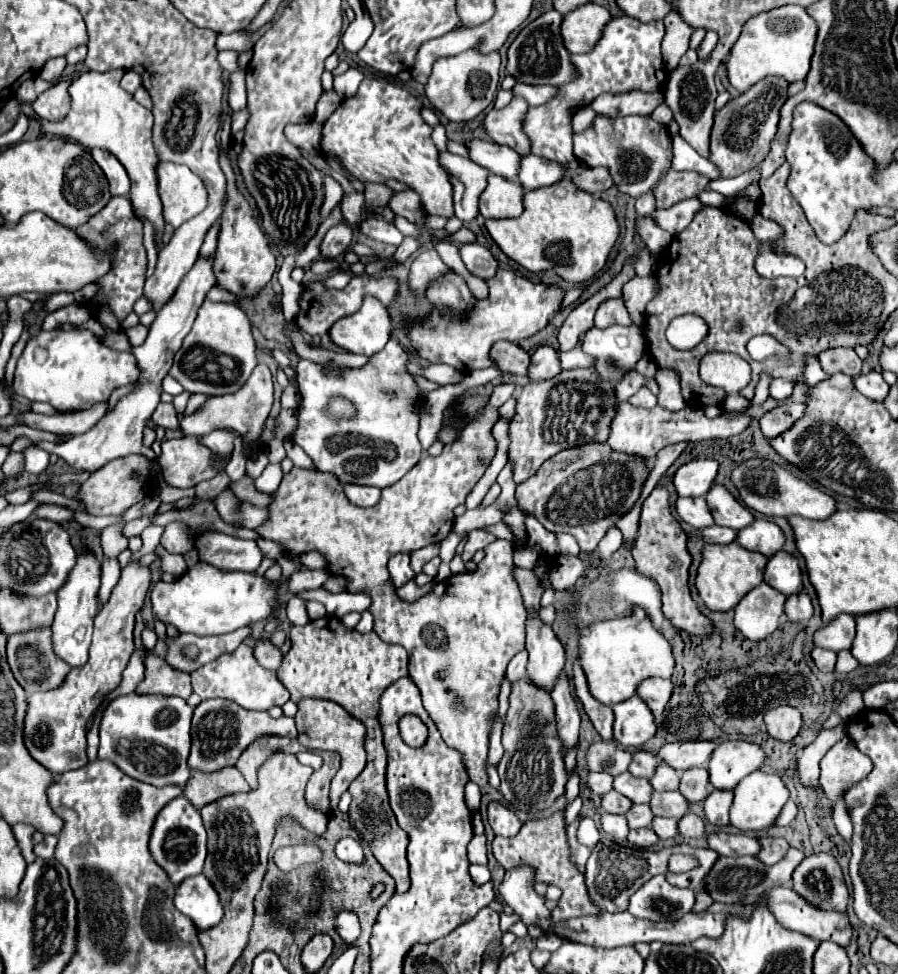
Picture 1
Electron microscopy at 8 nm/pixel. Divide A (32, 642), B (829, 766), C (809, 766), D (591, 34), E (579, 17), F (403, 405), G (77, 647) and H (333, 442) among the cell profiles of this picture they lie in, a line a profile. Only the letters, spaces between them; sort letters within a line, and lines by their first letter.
A
B
C
D E
F H
G

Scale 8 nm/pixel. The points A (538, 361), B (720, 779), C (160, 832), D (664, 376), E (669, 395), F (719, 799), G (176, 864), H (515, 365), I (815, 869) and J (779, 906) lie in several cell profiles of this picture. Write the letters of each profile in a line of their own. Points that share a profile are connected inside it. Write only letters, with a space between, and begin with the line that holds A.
A
B
C G
D E
F
H
I
J

